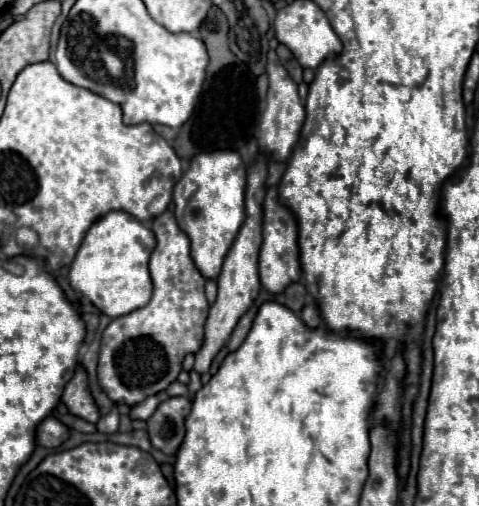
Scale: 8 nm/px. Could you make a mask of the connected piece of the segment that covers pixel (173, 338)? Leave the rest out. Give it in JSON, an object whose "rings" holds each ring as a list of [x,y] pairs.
{"rings":[[[161,213],[153,221],[153,231],[157,237],[157,247],[149,261],[153,297],[145,307],[109,323],[101,339],[97,365],[97,381],[105,395],[129,407],[165,391],[177,379],[183,369],[183,357],[197,353],[203,345],[203,325],[209,313],[205,279],[191,261],[189,239],[177,227],[173,213]]]}

